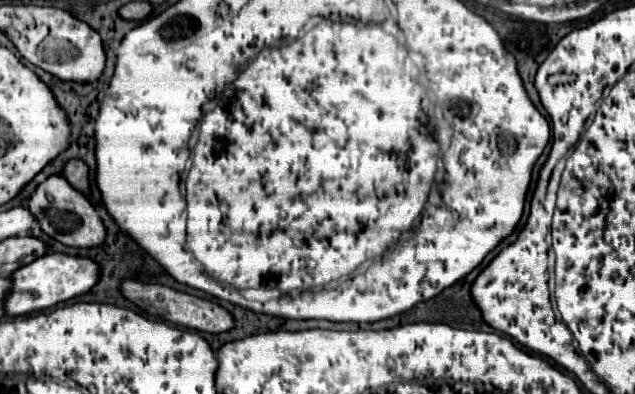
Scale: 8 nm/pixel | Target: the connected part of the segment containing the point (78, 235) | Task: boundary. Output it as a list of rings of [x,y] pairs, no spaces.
[[[62,174],[50,176],[42,184],[38,184],[36,192],[32,194],[32,198],[28,202],[24,202],[24,206],[36,214],[38,226],[50,238],[54,238],[66,246],[92,248],[92,246],[100,246],[100,242],[104,242],[104,238],[106,238],[106,228],[104,228],[102,218],[98,216],[96,208],[90,204],[90,200],[82,192],[72,188]]]

